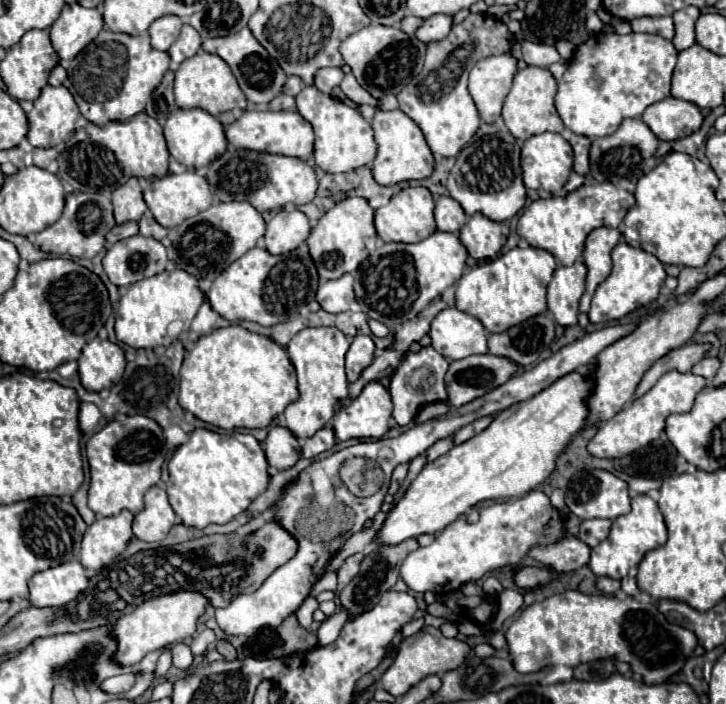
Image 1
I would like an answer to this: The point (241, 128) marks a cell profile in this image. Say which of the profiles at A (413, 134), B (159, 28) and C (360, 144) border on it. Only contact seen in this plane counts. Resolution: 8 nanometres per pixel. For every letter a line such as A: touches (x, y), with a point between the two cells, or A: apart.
A: apart
B: apart
C: touches (312, 129)

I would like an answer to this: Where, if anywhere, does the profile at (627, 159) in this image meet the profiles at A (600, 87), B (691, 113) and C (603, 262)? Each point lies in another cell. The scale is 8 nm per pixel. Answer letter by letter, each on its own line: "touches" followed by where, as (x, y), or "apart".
A: touches (616, 128)
B: touches (650, 128)
C: apart

